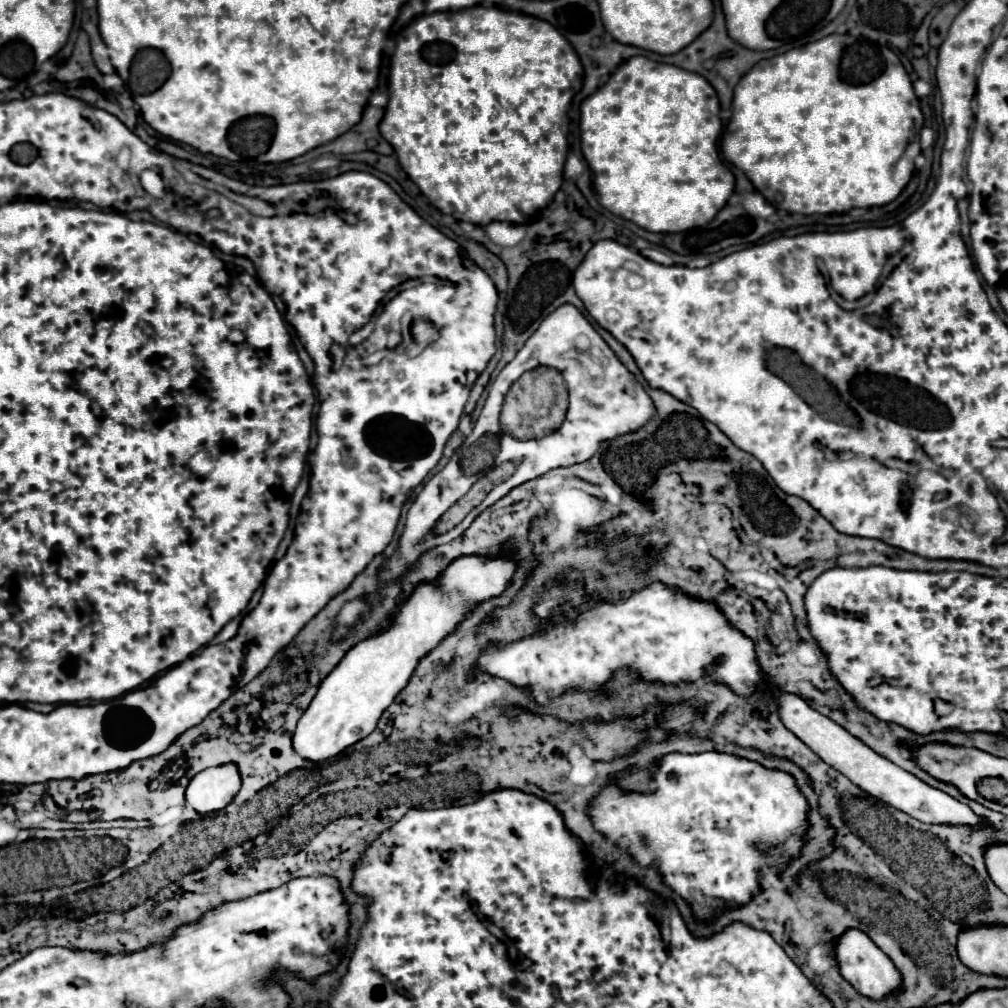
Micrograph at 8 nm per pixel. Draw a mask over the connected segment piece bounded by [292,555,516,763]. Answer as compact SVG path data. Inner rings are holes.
M472 555L452 561L436 583L418 585L410 599L400 605L394 625L386 633L352 647L336 669L320 683L316 697L294 731L294 751L306 761L322 763L368 737L384 709L406 687L416 663L452 633L456 625L470 615L474 605L500 595L510 583L514 569L516 563L506 555L492 559Z

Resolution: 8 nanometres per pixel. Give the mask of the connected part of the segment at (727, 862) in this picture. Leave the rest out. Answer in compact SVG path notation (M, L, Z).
M704 751L704 753L696 753L696 755L686 755L686 753L668 753L662 755L660 759L654 761L654 773L652 779L656 781L656 787L652 793L636 793L636 791L626 791L618 785L618 777L612 777L608 785L604 785L588 803L586 813L592 821L592 827L602 833L612 845L620 847L622 851L626 851L638 865L652 865L660 871L666 887L670 887L674 893L678 893L692 909L692 915L698 921L710 921L712 913L720 913L738 905L746 905L750 903L750 899L760 891L760 873L764 869L768 869L774 875L780 875L786 871L786 867L790 865L792 859L796 859L802 851L804 839L806 839L806 831L808 831L808 801L804 797L804 793L798 789L796 779L792 775L788 775L786 771L778 771L778 769L766 769L764 765L756 763L756 761L748 761L736 755L724 755L718 751Z

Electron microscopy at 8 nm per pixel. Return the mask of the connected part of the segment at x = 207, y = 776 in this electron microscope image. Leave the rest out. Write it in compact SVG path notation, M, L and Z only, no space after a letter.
M236 765L210 767L194 775L186 787L186 803L200 815L224 809L240 791Z

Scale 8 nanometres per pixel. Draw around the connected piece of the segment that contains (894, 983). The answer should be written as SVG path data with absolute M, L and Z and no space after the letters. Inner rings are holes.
M848 929L840 939L834 941L836 945L836 959L840 963L842 977L864 997L880 1001L886 995L892 995L896 989L902 987L902 975L896 969L896 965L890 961L890 957L880 951L874 941L862 933L860 929Z

